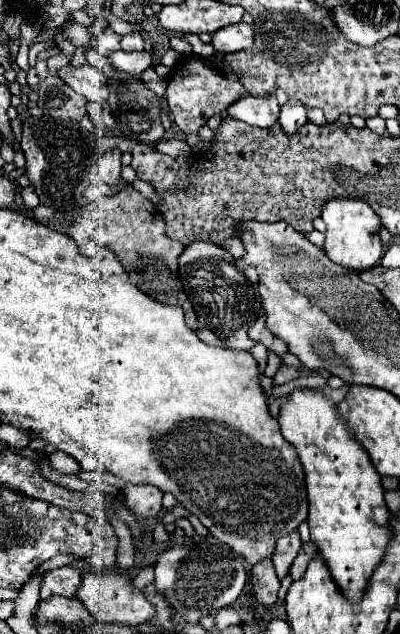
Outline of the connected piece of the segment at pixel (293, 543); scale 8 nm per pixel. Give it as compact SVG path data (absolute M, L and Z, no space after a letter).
M297 530L293 534L287 534L277 540L277 546L273 552L273 564L275 564L275 572L279 578L283 578L289 572L289 566L291 566L293 558L297 556L299 548L301 548L301 538L299 538Z

